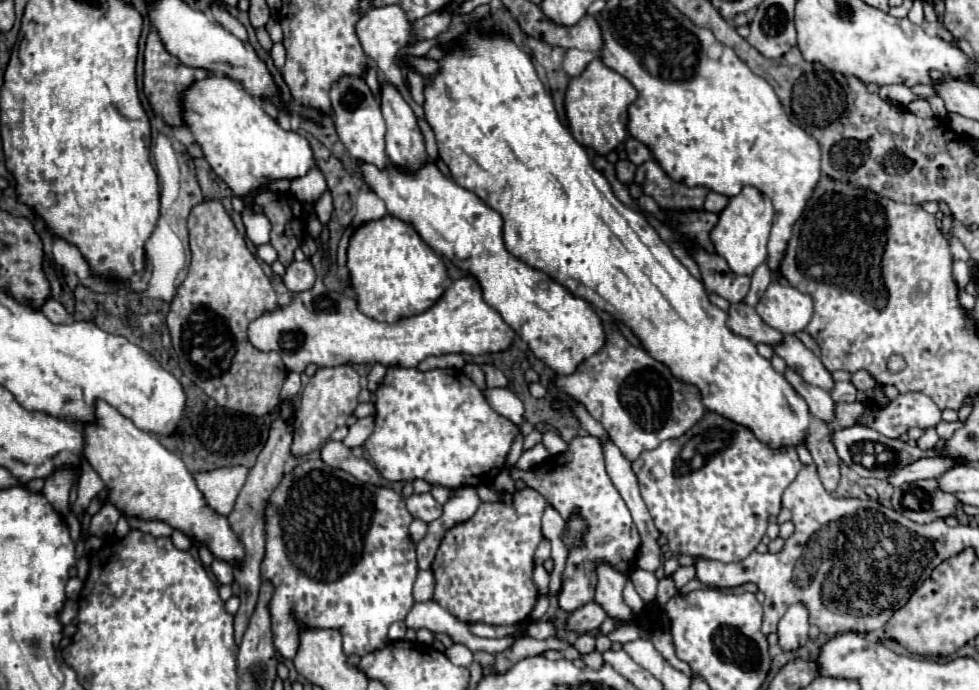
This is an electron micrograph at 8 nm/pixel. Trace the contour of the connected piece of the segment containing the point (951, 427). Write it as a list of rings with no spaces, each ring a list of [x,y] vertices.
[[[940,421],[938,425],[936,425],[936,433],[940,435],[940,439],[950,439],[952,437],[952,433],[960,427],[962,423],[960,421],[954,421],[954,423],[946,423],[946,421]]]

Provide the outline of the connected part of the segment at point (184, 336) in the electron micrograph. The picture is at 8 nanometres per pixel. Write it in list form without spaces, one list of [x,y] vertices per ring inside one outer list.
[[[206,199],[192,207],[188,231],[192,265],[166,317],[172,347],[184,375],[218,405],[262,417],[280,403],[280,391],[288,371],[278,353],[262,353],[250,345],[246,327],[258,313],[278,305],[276,293],[222,201]]]

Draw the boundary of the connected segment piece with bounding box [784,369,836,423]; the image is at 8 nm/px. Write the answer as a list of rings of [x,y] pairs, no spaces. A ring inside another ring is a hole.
[[[786,369],[784,377],[794,387],[794,391],[808,403],[808,409],[810,409],[812,417],[816,417],[816,419],[820,419],[824,423],[834,421],[834,417],[836,417],[836,411],[834,411],[836,403],[830,397],[828,391],[802,381],[802,377],[798,377],[798,373],[794,373],[792,369]]]

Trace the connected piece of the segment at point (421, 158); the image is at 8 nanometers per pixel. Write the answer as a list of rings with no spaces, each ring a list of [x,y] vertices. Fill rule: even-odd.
[[[382,83],[380,105],[386,121],[386,153],[390,163],[408,171],[418,169],[428,157],[412,107],[392,83]]]

